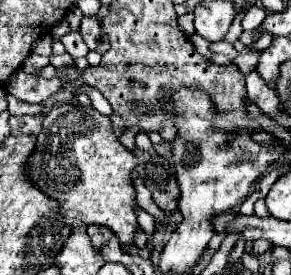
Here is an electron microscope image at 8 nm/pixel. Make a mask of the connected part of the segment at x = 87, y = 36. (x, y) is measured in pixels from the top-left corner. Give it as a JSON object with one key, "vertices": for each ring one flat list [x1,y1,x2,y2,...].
{"vertices":[[88,16,88,18,82,18,82,24,80,24,80,34,86,42,86,46,94,52,100,52,104,54,108,48,110,48,110,42,108,42,108,36,102,32,100,28,100,20,96,16]]}

